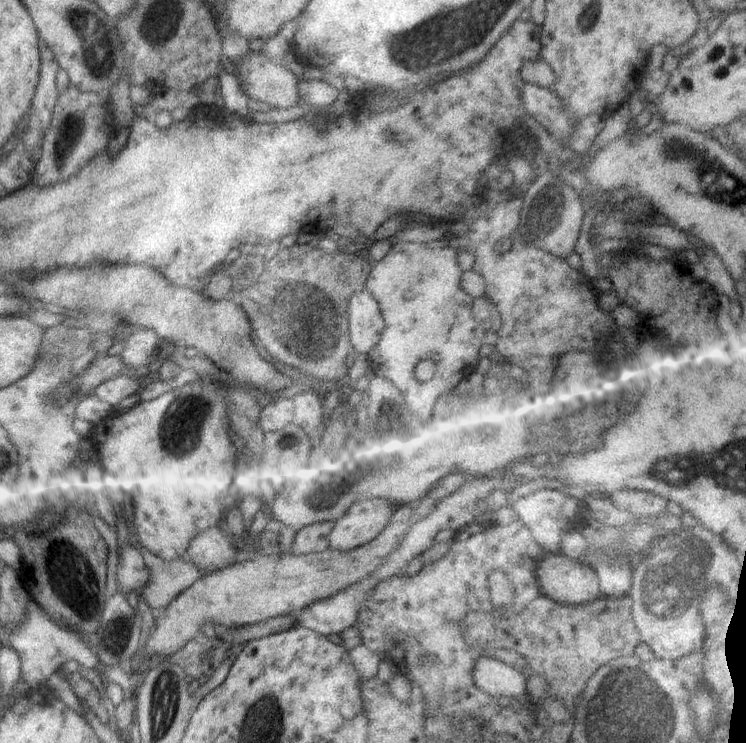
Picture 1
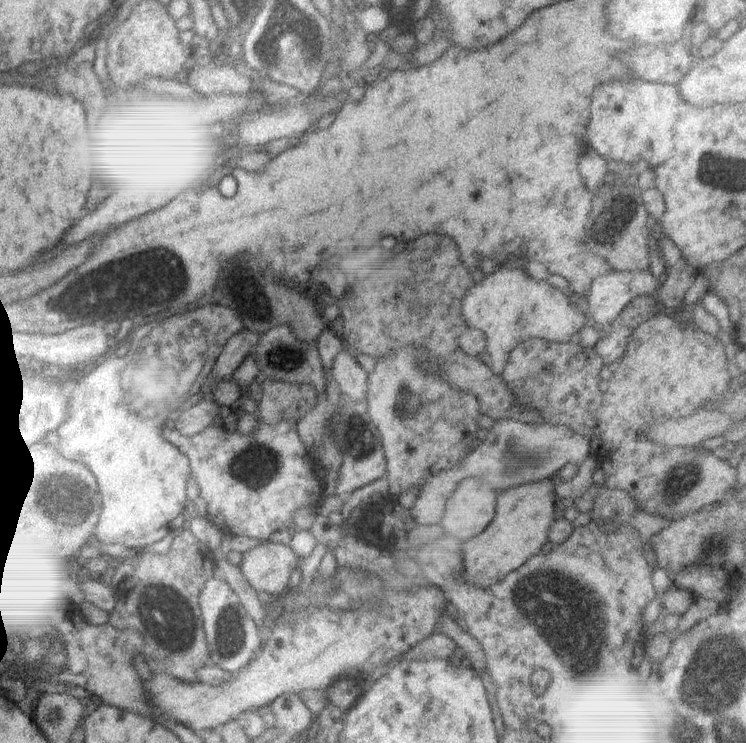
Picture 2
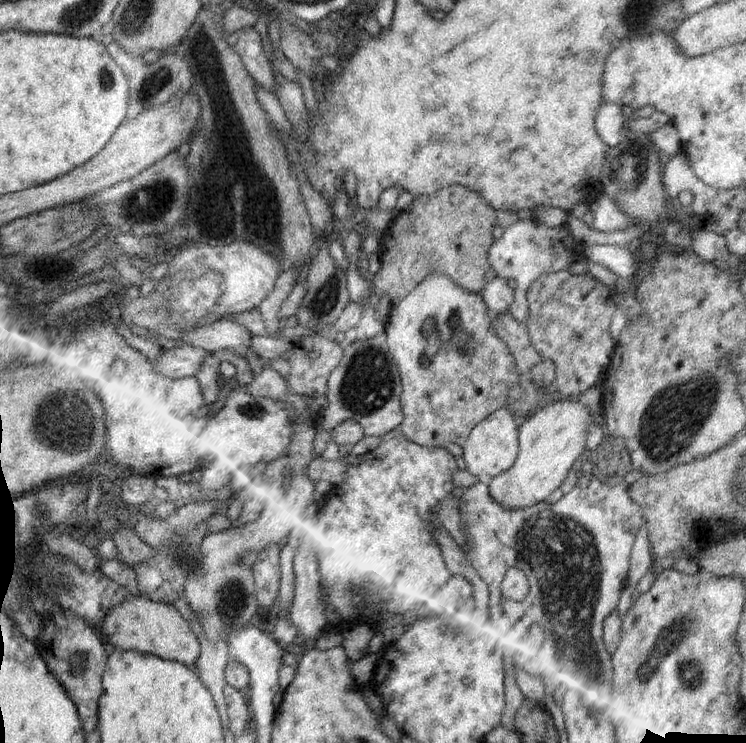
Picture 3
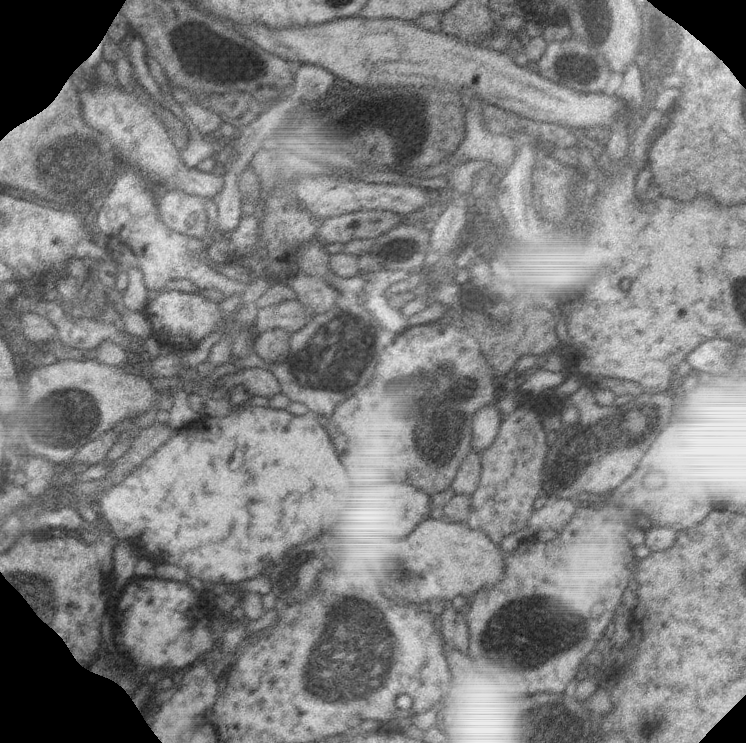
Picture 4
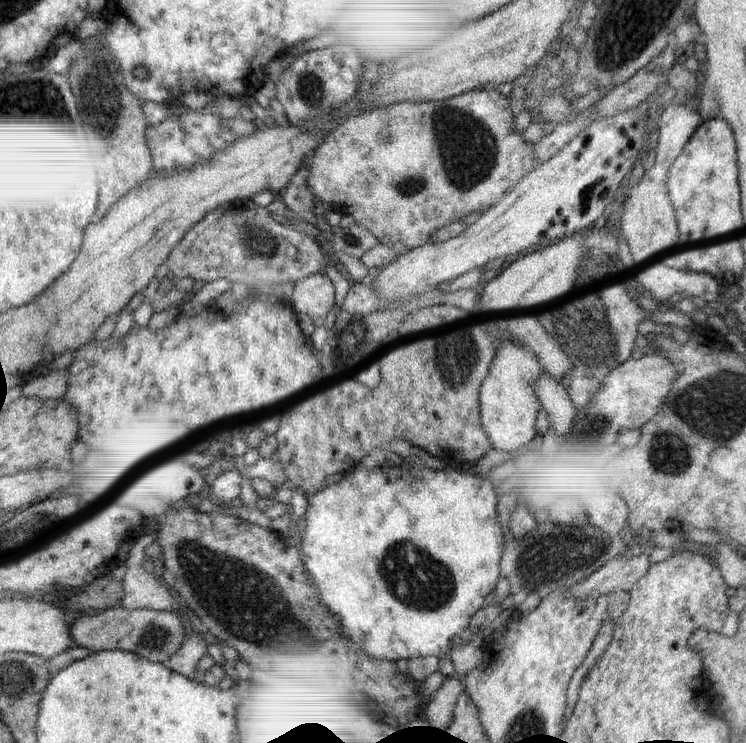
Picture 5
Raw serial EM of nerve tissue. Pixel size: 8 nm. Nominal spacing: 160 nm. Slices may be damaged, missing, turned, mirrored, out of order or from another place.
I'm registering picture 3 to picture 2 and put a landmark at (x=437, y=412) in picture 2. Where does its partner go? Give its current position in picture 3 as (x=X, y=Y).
(x=447, y=359)

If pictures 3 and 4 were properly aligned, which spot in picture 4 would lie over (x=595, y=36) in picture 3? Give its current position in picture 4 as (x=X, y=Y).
(x=733, y=290)

